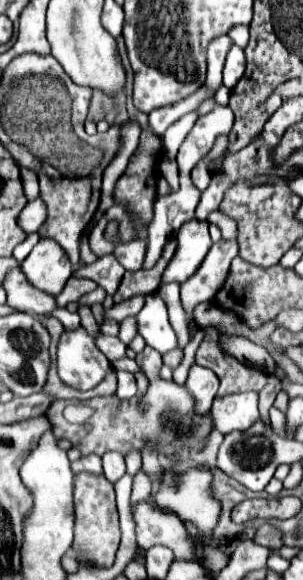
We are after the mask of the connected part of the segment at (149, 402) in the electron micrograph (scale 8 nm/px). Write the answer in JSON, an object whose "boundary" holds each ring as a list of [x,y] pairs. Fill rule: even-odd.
{"boundary":[[[146,346],[138,356],[136,362],[144,376],[148,378],[148,390],[146,394],[134,396],[130,400],[120,400],[118,396],[104,396],[104,398],[92,398],[88,402],[72,402],[72,400],[56,400],[52,408],[46,412],[54,426],[56,438],[68,438],[72,442],[72,448],[78,448],[82,456],[96,454],[102,456],[106,452],[120,452],[126,456],[130,450],[144,448],[146,442],[152,442],[164,458],[180,458],[186,446],[194,446],[194,452],[204,450],[208,434],[212,432],[212,416],[206,414],[200,418],[192,406],[192,396],[188,394],[186,386],[168,382],[160,378],[162,368],[162,356]]]}

